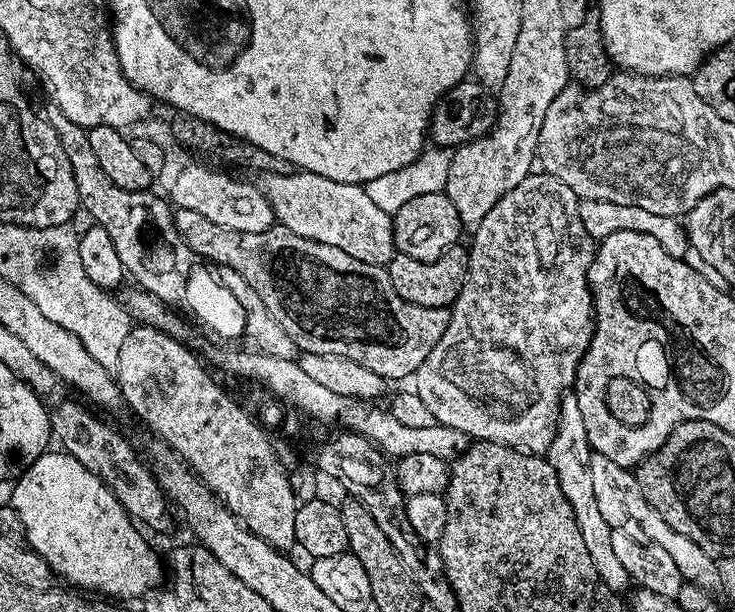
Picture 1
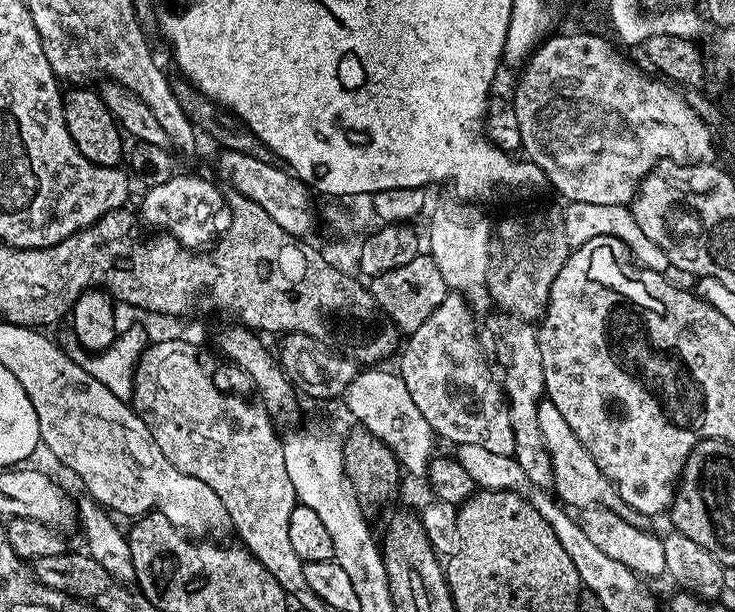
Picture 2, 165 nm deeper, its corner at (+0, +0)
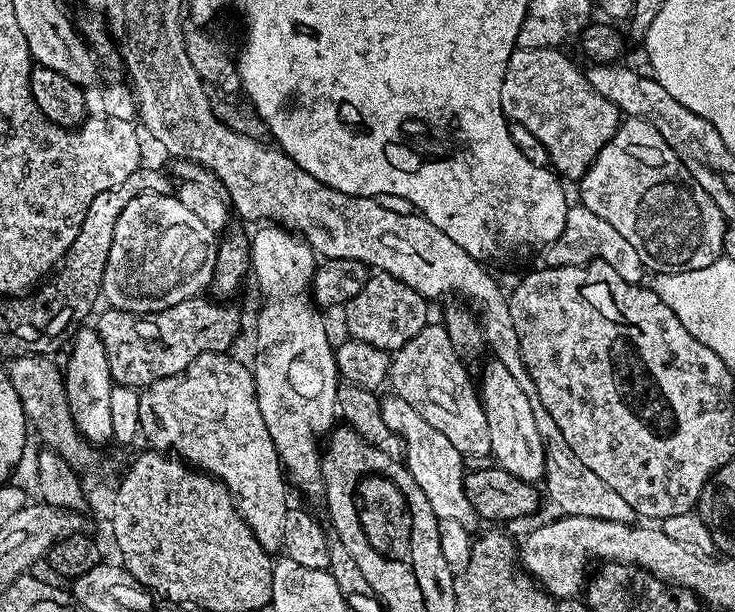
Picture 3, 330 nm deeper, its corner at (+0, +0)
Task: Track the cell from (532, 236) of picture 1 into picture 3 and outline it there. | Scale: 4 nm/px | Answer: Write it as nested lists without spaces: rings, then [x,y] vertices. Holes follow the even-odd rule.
[[[429,322],[422,330],[418,330],[418,334],[414,334],[414,338],[410,338],[410,342],[406,342],[406,346],[402,346],[392,356],[390,388],[395,395],[410,402],[410,406],[414,406],[414,410],[418,410],[418,414],[422,414],[422,418],[426,418],[426,422],[430,422],[430,426],[438,430],[438,434],[446,434],[446,439],[459,450],[461,456],[487,457],[492,451],[490,426],[486,426],[484,406],[480,402],[477,389],[474,390],[468,385],[468,372],[460,360],[463,360],[461,353],[457,352],[450,342],[450,334],[444,329],[443,323]]]

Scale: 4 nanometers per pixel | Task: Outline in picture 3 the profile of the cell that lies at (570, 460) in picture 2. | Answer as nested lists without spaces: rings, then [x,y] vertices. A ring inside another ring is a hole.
[[[492,358],[484,368],[484,392],[482,388],[479,397],[486,414],[486,426],[490,426],[490,456],[499,467],[514,474],[514,478],[536,484],[544,474],[544,439],[540,436],[538,422],[534,422],[533,397],[512,371],[499,358]]]

